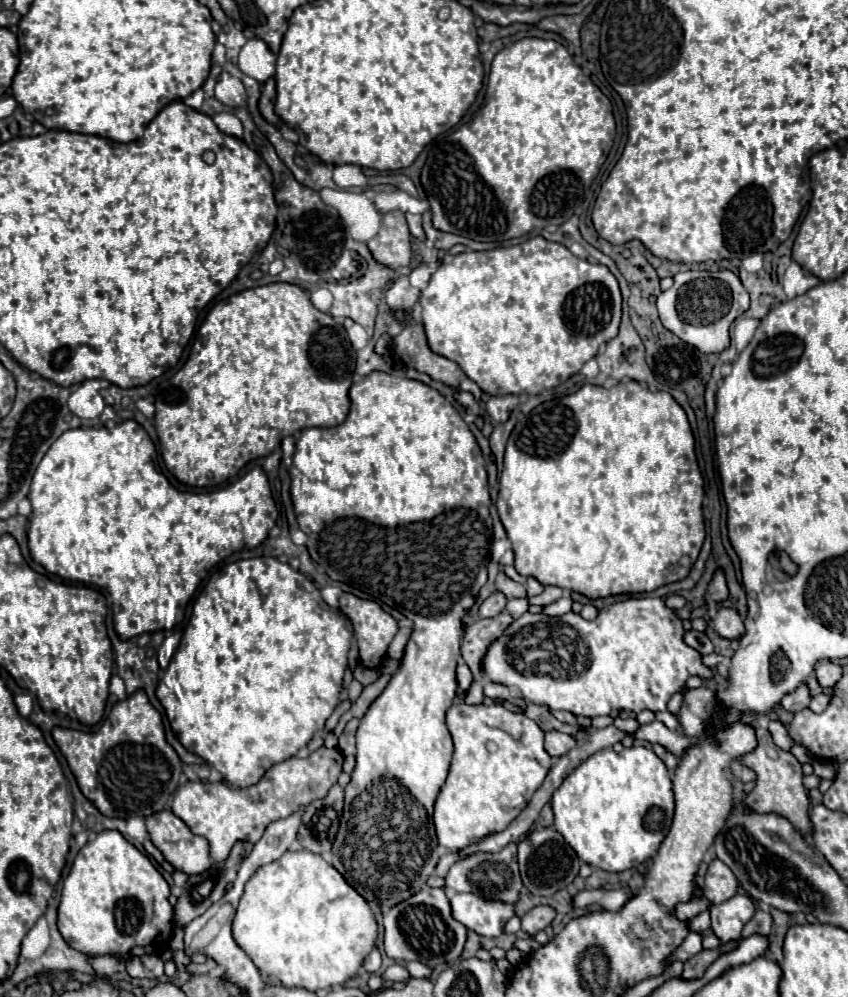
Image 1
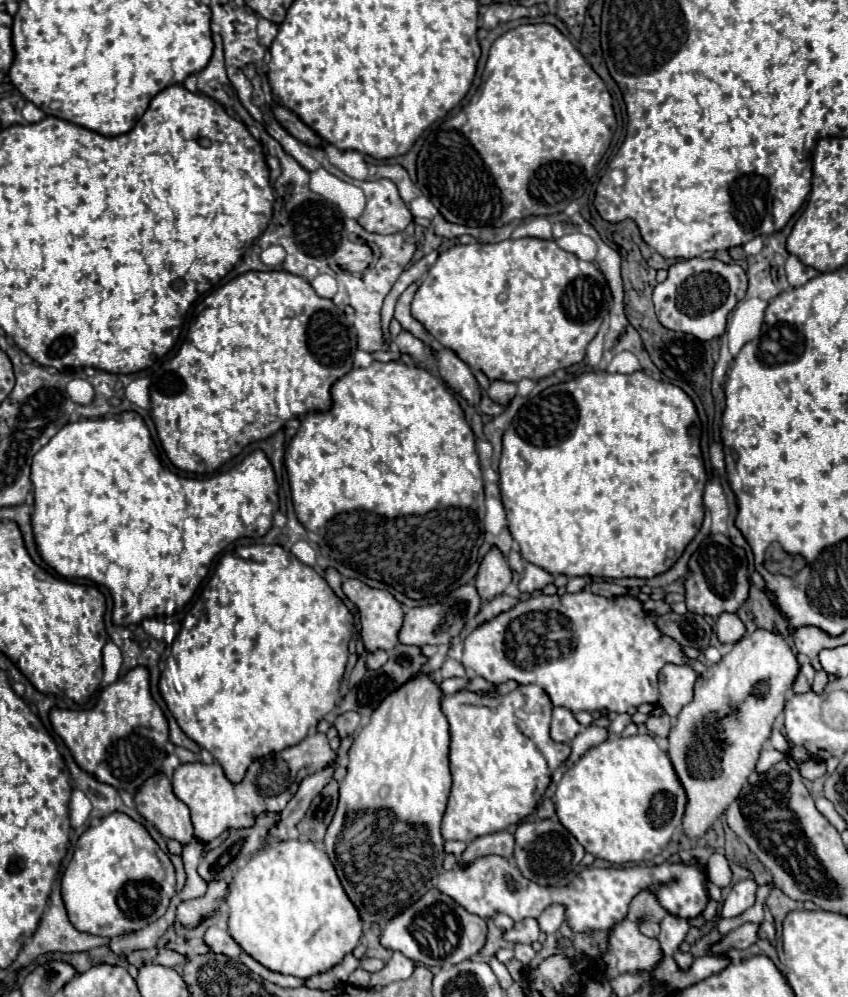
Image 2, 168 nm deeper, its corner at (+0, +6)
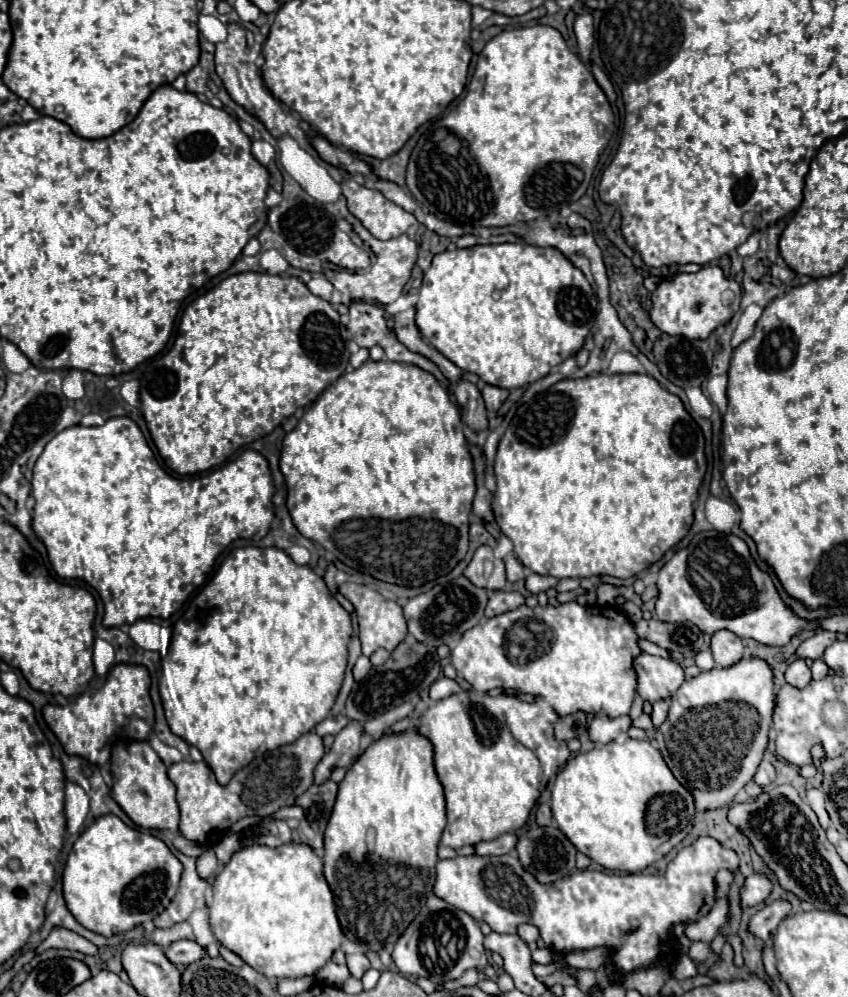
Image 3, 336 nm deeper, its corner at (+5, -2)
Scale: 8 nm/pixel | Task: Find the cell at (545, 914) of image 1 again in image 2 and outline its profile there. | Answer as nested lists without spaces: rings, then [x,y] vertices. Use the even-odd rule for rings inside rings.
[[[534,918],[520,920],[510,930],[502,932],[502,938],[514,944],[532,944],[534,940],[538,940],[538,936],[540,936],[540,928]]]

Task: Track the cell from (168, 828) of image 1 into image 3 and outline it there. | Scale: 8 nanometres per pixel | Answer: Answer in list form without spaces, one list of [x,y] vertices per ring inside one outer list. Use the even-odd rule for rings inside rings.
[[[119,742],[113,748],[111,772],[115,774],[115,784],[111,796],[123,808],[123,812],[133,820],[133,824],[153,830],[179,830],[179,806],[175,800],[175,784],[167,776],[167,766],[153,752],[149,742]]]

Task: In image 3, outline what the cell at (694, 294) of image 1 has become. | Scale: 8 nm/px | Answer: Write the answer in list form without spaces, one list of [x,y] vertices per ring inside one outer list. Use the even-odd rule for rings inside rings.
[[[703,266],[695,274],[677,272],[663,278],[657,290],[651,294],[651,320],[661,332],[671,336],[685,336],[689,340],[705,340],[709,334],[731,320],[741,304],[741,286],[735,280],[725,278],[719,266]]]

